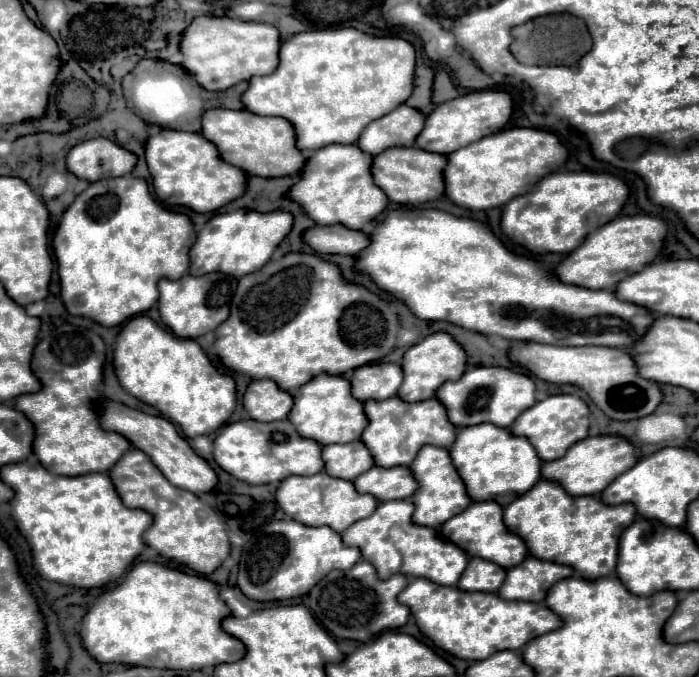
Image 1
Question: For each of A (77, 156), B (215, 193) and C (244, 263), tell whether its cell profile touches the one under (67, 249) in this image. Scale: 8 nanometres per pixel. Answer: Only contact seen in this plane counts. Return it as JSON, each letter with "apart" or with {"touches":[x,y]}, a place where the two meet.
{"A":{"touches":[111,177]},"B":{"touches":[156,197]},"C":{"touches":[188,252]}}

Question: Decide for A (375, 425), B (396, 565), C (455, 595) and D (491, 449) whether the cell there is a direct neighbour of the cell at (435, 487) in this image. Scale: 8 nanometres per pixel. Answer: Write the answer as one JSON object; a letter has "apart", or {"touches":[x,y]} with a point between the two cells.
{"A":{"touches":[426,445]},"B":{"touches":[415,522]},"C":"apart","D":{"touches":[459,475]}}

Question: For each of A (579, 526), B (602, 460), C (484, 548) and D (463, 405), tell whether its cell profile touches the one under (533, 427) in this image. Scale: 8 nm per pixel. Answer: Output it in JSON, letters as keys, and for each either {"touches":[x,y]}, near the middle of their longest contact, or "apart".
{"A":"apart","B":{"touches":[567,450]},"C":"apart","D":{"touches":[521,413]}}

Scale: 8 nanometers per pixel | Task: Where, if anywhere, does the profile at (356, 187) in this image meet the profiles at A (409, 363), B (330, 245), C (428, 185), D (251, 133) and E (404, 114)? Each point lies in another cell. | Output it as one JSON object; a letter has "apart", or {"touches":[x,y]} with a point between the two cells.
{"A":"apart","B":{"touches":[340,224]},"C":{"touches":[375,182]},"D":{"touches":[302,165]},"E":{"touches":[362,150]}}

